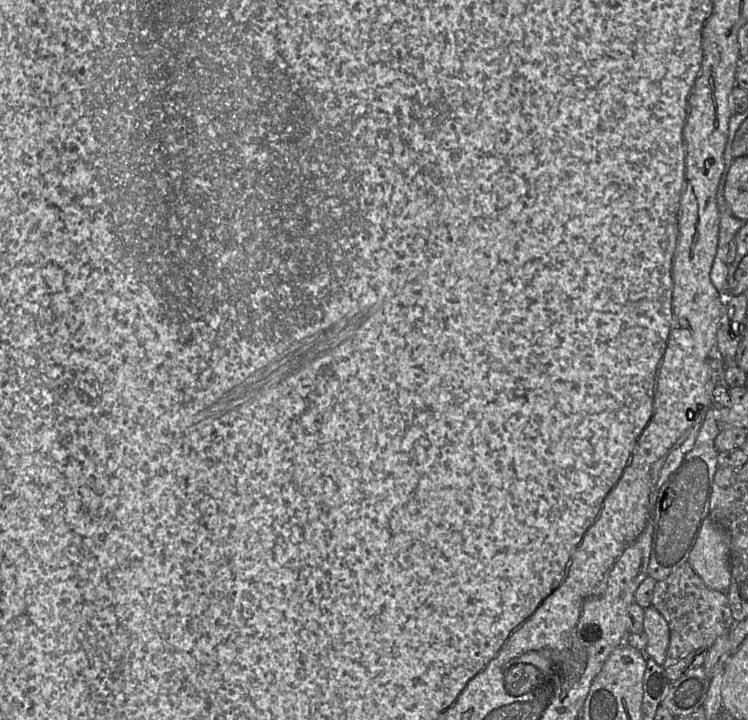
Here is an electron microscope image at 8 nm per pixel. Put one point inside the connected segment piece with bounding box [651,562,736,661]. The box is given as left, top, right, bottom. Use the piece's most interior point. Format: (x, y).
(696, 615)

